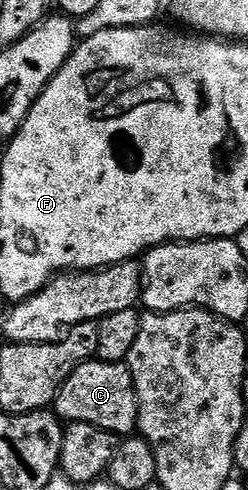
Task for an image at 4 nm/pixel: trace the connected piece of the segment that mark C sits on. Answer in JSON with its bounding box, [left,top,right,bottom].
[55,358,137,438]

